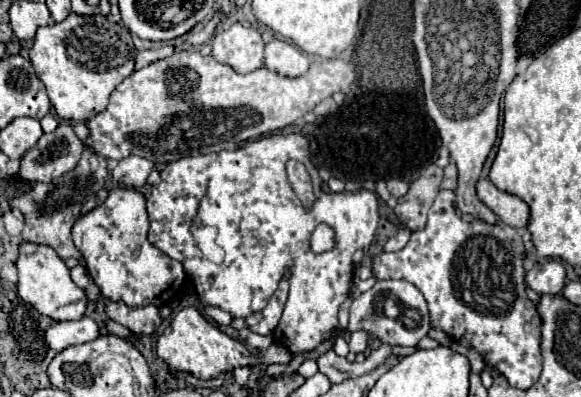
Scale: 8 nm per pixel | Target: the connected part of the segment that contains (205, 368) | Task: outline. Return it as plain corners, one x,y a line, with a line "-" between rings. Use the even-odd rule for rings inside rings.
184,307
172,317
170,329
164,329
164,333
158,337
156,351
158,351
158,357
170,369
190,373
198,379
218,377
236,367
250,365
250,361
252,361
250,351
246,349
246,345
242,341
228,337
224,331
220,331
212,323
208,323
194,307

